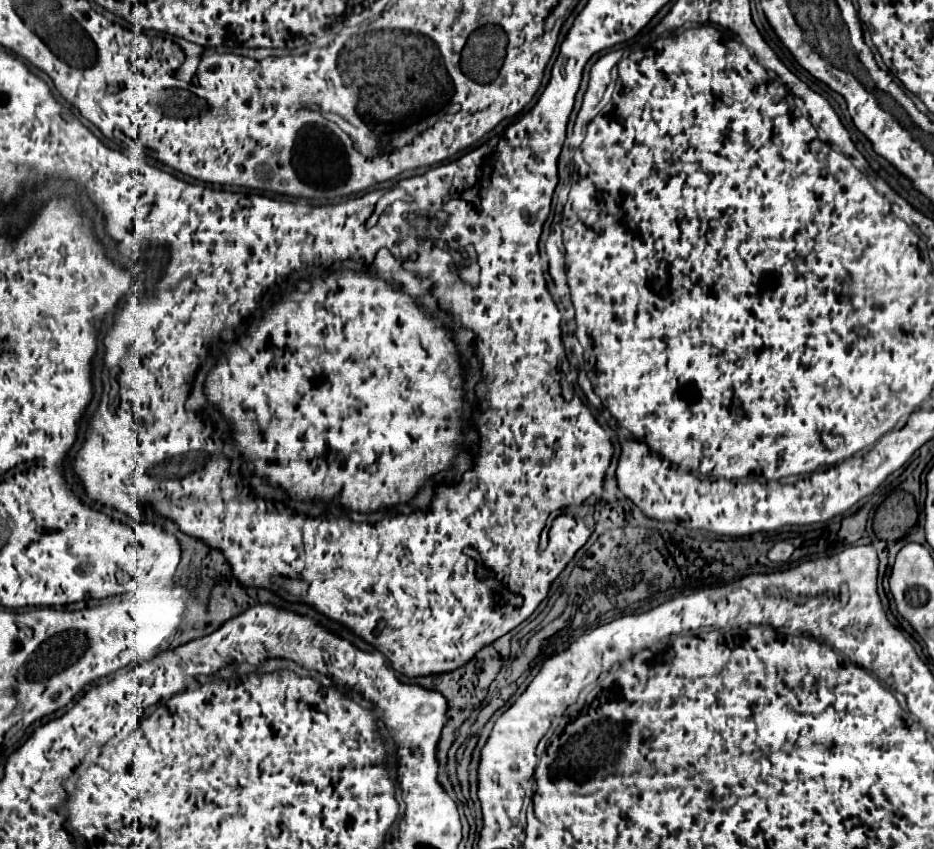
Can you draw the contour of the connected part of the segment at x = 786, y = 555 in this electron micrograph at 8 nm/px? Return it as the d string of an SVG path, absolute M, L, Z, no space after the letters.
M779 541L773 545L773 549L769 549L769 559L771 561L789 561L793 555L795 547L787 541Z

